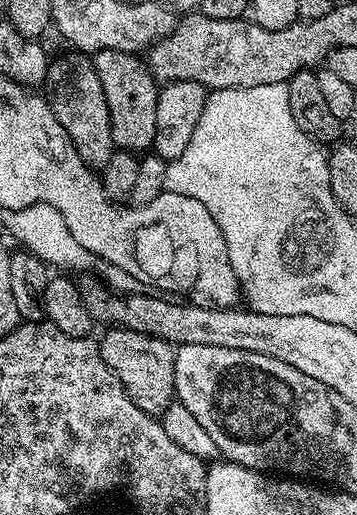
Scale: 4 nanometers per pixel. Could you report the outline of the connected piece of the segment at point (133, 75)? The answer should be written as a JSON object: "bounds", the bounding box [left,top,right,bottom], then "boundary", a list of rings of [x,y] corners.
{"bounds":[93,50,160,152],"boundary":[[[99,50],[93,55],[93,61],[97,76],[101,76],[105,104],[109,104],[109,120],[116,147],[132,152],[150,151],[155,144],[160,83],[155,81],[142,57],[125,50]]]}

